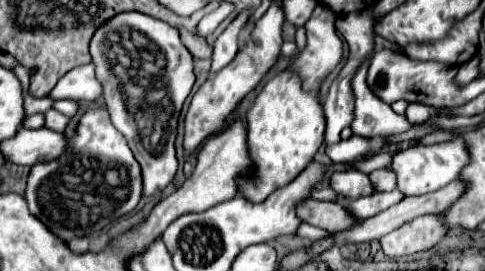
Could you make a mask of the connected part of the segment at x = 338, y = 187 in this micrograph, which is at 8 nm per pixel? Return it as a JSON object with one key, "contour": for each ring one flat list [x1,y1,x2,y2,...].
{"contour":[[356,169,334,171,330,175,330,189,344,199,358,199,372,193,372,189,368,189,368,175]]}

